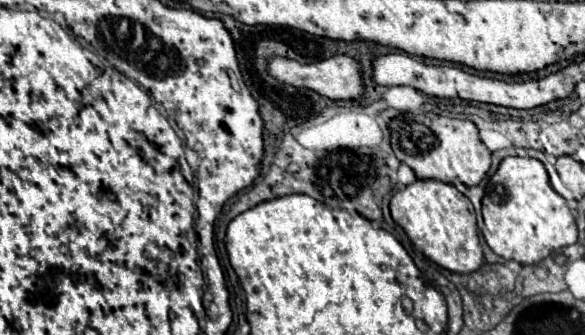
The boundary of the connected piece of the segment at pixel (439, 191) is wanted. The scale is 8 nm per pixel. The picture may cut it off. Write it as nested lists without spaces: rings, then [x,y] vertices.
[[[416,180],[414,184],[396,192],[390,200],[392,218],[400,228],[404,228],[412,244],[438,266],[458,274],[476,272],[484,262],[476,214],[474,208],[470,208],[472,204],[464,194],[440,180]]]

